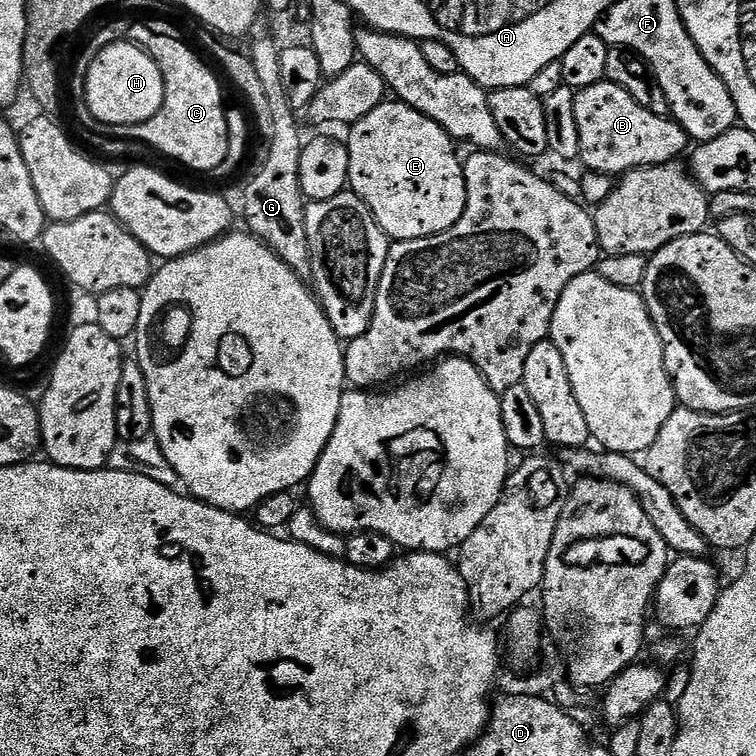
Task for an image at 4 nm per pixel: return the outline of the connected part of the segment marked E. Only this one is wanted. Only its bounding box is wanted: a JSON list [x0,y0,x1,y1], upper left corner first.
[346,102,466,241]

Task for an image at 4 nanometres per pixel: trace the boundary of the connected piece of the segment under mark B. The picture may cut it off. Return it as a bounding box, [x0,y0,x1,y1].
[574,79,690,177]

